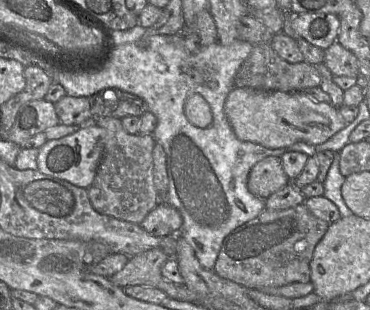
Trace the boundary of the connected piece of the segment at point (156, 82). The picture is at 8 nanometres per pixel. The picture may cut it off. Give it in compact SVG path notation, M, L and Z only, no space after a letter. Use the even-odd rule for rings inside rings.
M137 24L127 30L112 30L115 43L109 61L95 72L68 72L61 70L46 70L54 83L61 84L67 95L90 97L106 88L117 88L142 98L158 119L158 125L153 132L156 142L161 144L166 154L169 188L167 203L175 207L183 219L179 235L193 247L201 265L208 270L214 266L224 238L233 230L257 217L265 208L265 201L253 195L247 186L251 168L268 156L280 157L291 151L300 151L308 157L316 156L315 146L304 142L277 149L239 140L225 114L225 101L234 88L234 78L244 60L250 55L253 45L247 41L236 40L230 45L213 43L199 52L190 52L186 48L185 37L182 34L151 34L146 28ZM194 94L200 94L209 103L213 121L210 126L200 128L193 125L185 114L185 103Z

